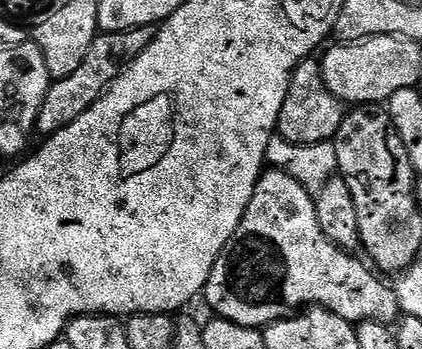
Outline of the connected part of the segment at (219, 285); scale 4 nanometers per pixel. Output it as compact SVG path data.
M269 167L257 181L251 203L247 203L247 211L235 235L231 235L227 247L223 247L205 284L203 298L214 309L212 312L216 316L248 329L264 330L266 325L273 325L306 307L326 309L354 323L378 321L389 325L396 322L401 313L396 288L389 286L388 289L380 281L382 278L364 260L356 261L353 257L356 256L335 247L327 235L323 235L319 215L315 215L314 194L291 175Z

